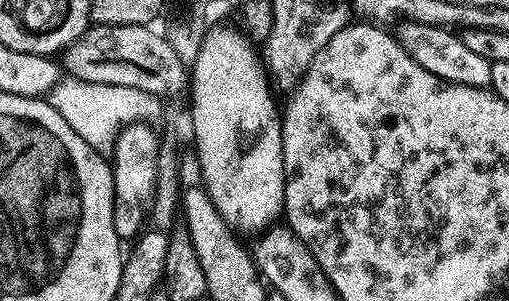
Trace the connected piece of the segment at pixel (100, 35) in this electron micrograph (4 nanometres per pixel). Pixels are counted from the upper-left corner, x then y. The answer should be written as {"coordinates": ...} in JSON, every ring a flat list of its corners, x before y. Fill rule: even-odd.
{"coordinates":[[93,25,63,52,63,67,70,76,103,85,131,86,158,97,186,90,191,75,186,60,172,48,166,36,149,25]]}

